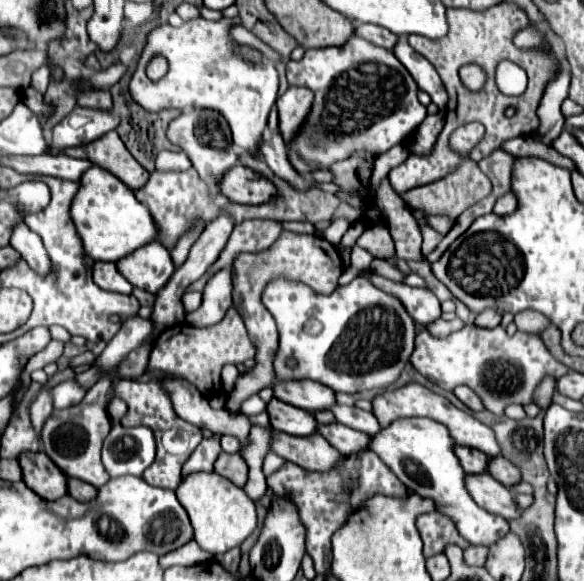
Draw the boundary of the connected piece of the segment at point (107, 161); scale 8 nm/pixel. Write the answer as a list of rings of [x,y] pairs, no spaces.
[[[115,130],[101,136],[93,144],[85,144],[81,148],[69,148],[65,150],[65,154],[73,158],[89,160],[95,166],[109,170],[133,192],[137,192],[149,180],[149,172],[135,158],[131,158],[129,150],[125,148],[125,144],[121,142]]]

